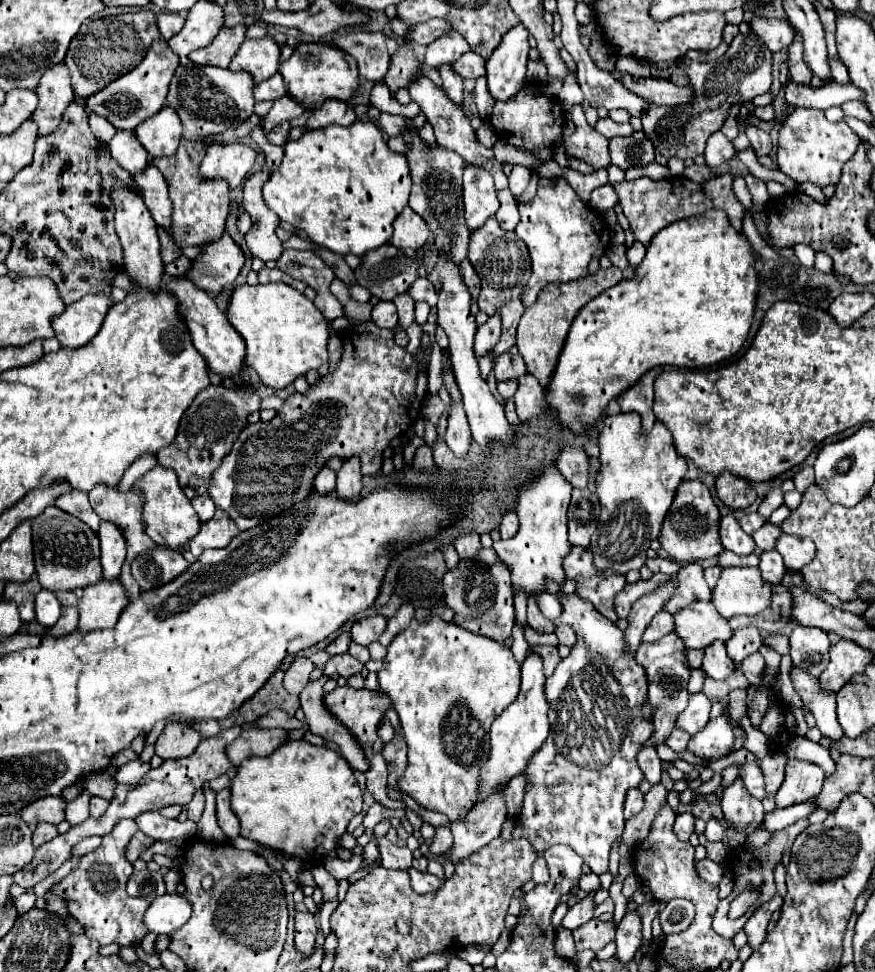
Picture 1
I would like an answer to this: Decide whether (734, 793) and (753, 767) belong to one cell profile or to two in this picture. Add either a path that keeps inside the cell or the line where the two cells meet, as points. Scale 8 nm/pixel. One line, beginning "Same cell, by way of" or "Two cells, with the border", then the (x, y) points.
Two cells, with the border (738, 777), (740, 777), (740, 779), (743, 779), (744, 787), (749, 791), (749, 794), (751, 796), (754, 796), (755, 798), (762, 800)

